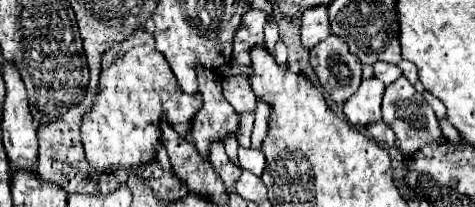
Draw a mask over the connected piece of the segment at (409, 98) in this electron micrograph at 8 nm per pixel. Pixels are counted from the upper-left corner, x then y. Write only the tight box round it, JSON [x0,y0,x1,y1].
[382,77,442,157]

